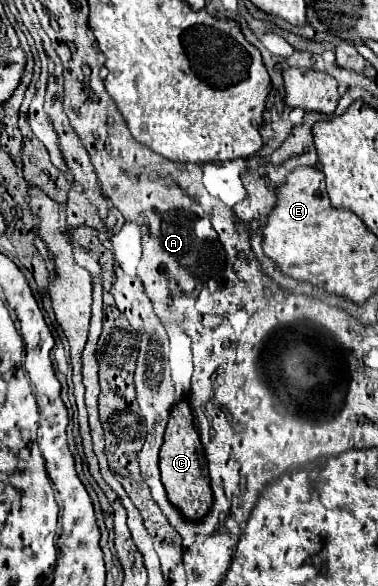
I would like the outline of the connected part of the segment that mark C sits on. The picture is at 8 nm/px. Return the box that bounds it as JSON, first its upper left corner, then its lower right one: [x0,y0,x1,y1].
[159,398,213,520]

